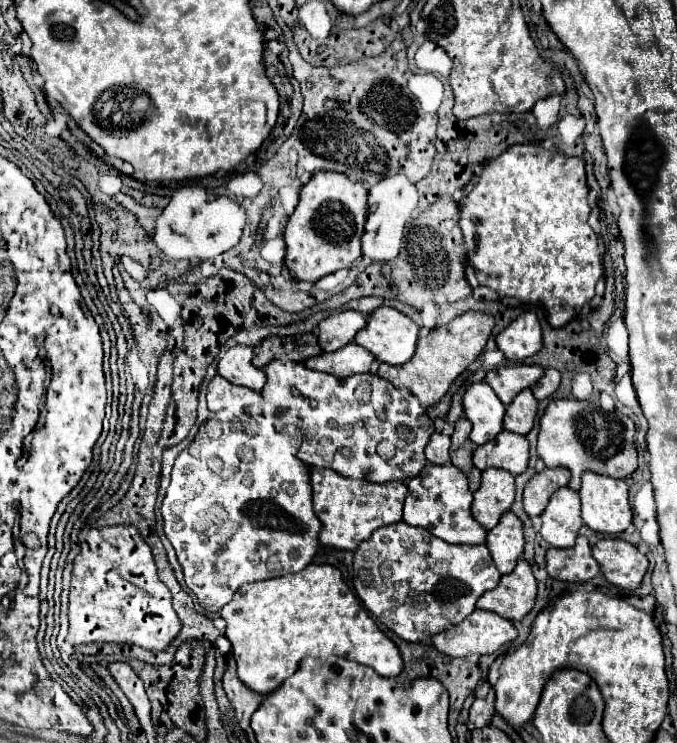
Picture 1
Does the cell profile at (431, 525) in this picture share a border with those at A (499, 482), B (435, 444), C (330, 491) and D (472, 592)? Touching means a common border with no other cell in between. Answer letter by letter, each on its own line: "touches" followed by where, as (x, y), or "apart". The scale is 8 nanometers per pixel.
A: touches (473, 516)
B: touches (438, 464)
C: touches (402, 510)
D: touches (440, 537)

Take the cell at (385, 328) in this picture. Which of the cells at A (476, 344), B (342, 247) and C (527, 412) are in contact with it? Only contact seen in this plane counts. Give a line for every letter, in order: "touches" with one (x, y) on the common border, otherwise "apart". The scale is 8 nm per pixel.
A: touches (404, 361)
B: apart
C: apart

